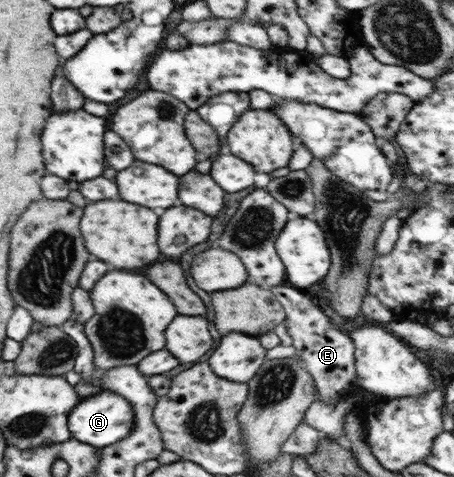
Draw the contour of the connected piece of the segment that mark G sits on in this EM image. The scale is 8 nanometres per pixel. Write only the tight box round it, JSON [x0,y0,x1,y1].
[69,390,135,449]

